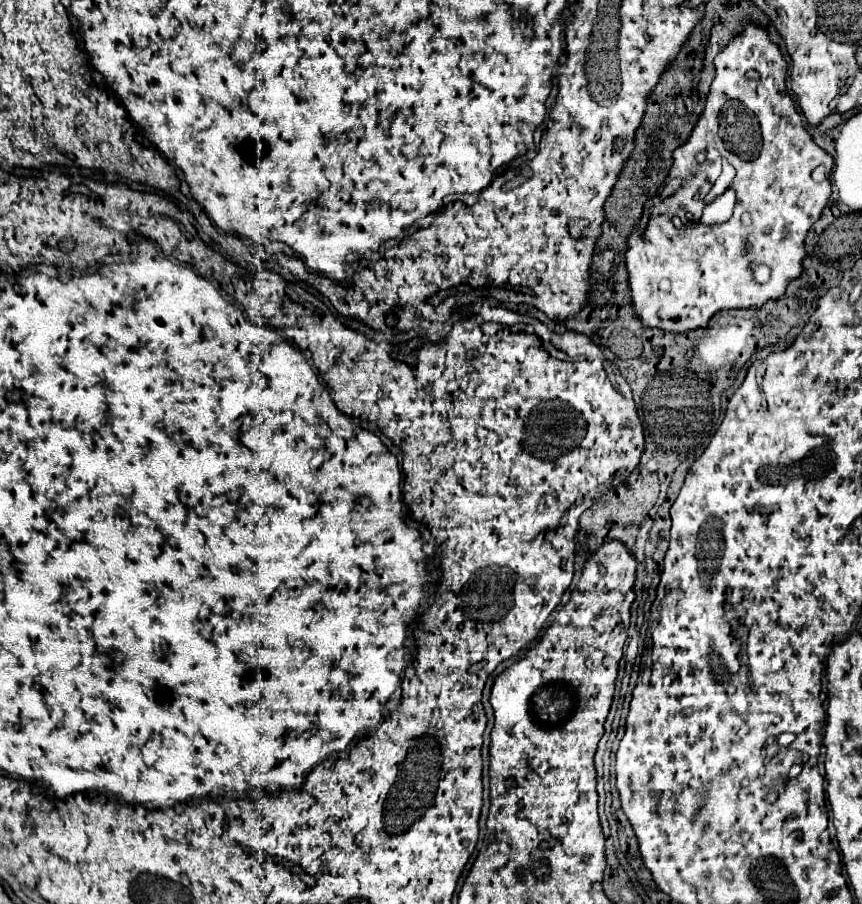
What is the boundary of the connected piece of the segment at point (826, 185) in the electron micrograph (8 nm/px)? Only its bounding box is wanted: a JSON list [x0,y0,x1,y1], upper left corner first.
[626,23,834,333]

